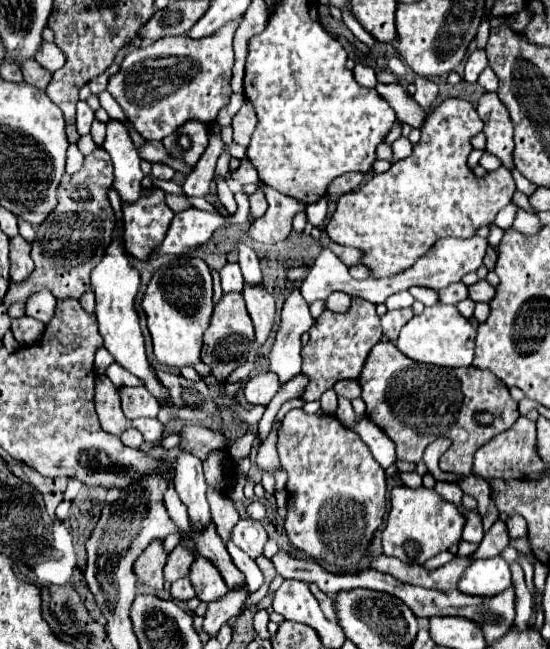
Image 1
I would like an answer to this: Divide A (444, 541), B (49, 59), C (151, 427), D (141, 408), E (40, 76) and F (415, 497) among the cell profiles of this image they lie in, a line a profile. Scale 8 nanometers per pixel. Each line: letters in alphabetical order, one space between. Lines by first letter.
A F
B
C
D
E

